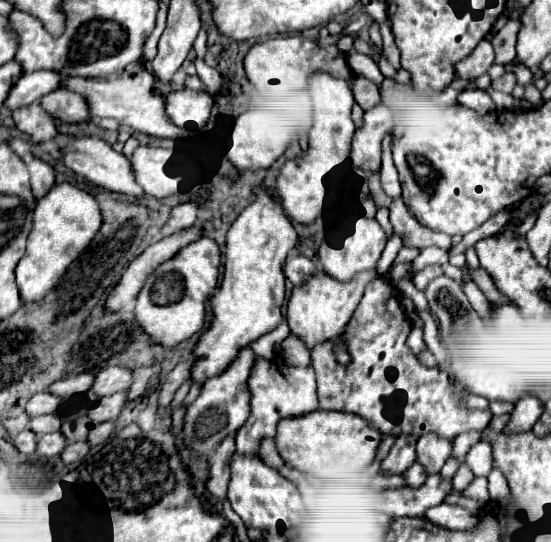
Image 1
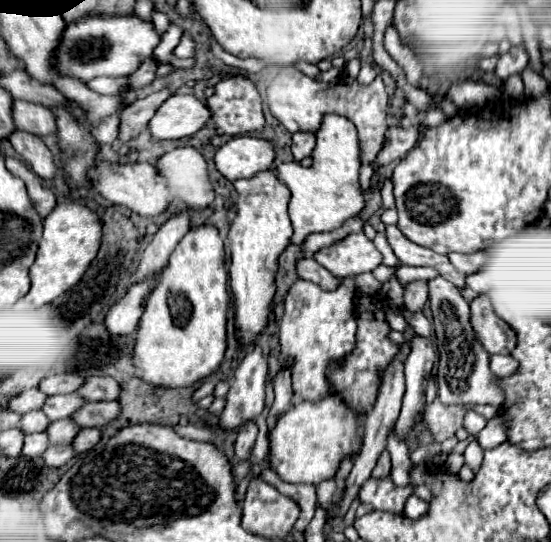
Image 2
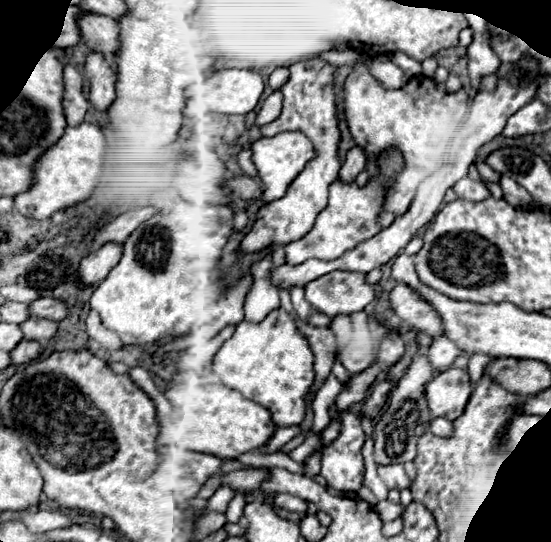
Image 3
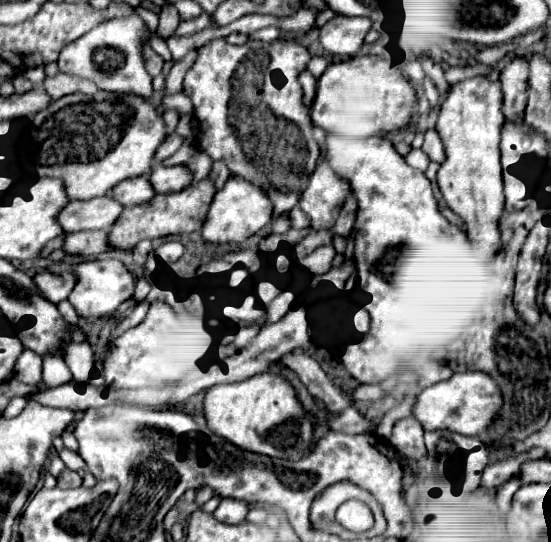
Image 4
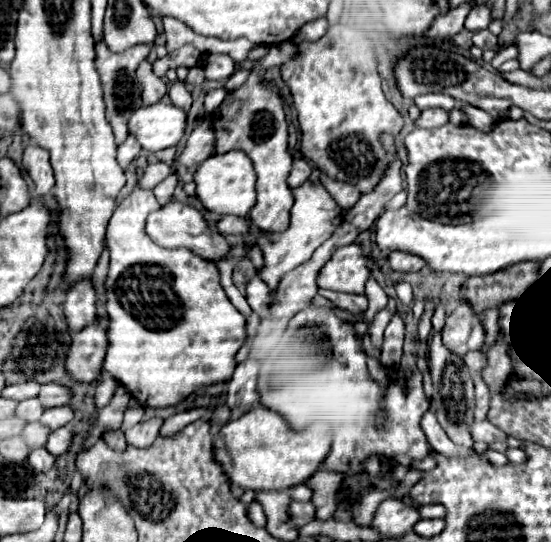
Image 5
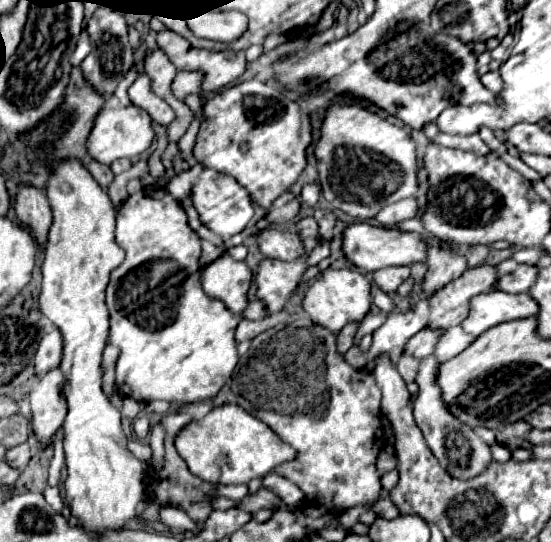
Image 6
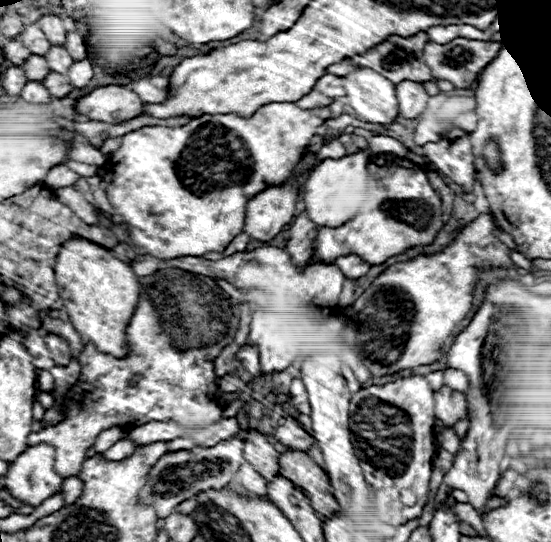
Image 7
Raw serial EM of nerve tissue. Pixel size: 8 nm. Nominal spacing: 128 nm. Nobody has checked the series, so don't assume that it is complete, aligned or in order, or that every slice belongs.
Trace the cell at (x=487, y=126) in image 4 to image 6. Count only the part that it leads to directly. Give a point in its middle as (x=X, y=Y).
(x=105, y=482)

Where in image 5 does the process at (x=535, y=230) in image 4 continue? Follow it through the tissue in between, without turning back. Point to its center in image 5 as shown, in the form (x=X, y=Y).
(x=37, y=161)

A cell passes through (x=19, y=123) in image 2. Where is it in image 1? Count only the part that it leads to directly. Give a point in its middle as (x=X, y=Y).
(x=69, y=105)

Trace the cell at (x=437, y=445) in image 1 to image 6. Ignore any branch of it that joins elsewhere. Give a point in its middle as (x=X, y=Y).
(x=512, y=435)

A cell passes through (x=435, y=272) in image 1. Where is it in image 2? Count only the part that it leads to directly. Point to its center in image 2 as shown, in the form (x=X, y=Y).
(x=416, y=293)

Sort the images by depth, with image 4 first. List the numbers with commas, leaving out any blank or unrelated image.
4, 6, 7, 5, 3, 2, 1

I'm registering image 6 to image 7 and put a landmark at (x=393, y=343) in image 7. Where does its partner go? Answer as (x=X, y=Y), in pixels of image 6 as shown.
(x=375, y=164)

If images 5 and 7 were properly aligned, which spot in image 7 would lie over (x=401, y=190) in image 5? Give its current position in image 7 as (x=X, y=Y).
(x=367, y=376)

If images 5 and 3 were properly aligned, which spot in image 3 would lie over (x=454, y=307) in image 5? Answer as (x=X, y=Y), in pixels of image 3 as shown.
(x=432, y=370)

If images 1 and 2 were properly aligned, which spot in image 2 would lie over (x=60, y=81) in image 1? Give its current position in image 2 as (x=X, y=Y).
(x=41, y=93)

